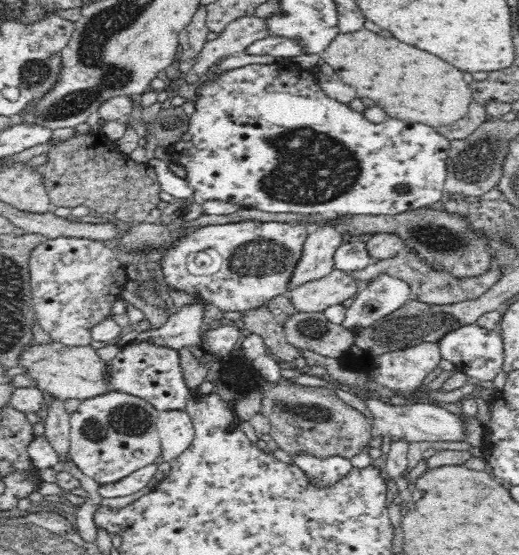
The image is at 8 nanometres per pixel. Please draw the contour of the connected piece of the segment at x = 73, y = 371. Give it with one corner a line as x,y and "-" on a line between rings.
33,342
20,353
18,365
28,369
24,374
35,380
35,385
41,392
63,401
68,399
85,401
97,395
115,392
110,389
108,381
107,359
99,357
90,345
69,347
59,342
45,345

